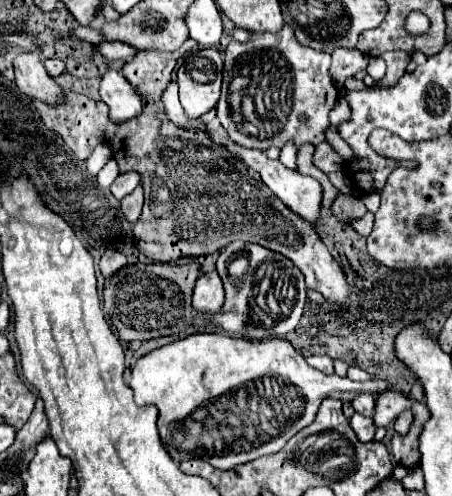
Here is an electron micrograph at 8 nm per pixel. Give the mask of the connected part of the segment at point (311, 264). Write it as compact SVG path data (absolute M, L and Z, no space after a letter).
M188 38L175 52L140 51L130 63L124 65L122 69L124 77L128 77L130 85L136 89L136 93L140 93L144 101L144 113L140 117L134 117L132 121L114 123L108 117L105 103L101 100L96 102L88 99L86 95L76 95L76 93L68 93L68 105L62 107L50 107L46 103L34 101L36 111L44 121L44 125L54 133L58 133L78 159L88 159L98 143L106 143L112 149L112 157L116 159L120 173L122 171L140 173L140 185L144 187L146 201L140 219L132 227L132 237L136 249L140 249L146 257L154 261L172 261L182 255L208 255L220 251L222 247L226 247L230 241L236 239L258 243L262 247L282 253L290 261L304 261L304 265L296 265L296 267L304 273L306 285L314 291L320 291L330 305L342 307L348 301L348 293L350 293L348 281L338 261L328 253L326 245L320 241L316 229L308 225L308 221L304 221L302 217L296 217L296 213L292 213L262 181L254 181L248 169L242 163L238 163L234 157L230 157L220 145L214 145L202 133L184 131L166 119L164 107L160 103L160 93L170 83L170 75L176 67L176 61L189 51L195 50L197 46L194 39Z

